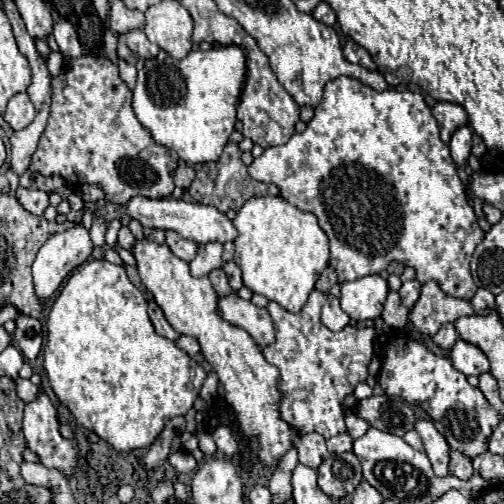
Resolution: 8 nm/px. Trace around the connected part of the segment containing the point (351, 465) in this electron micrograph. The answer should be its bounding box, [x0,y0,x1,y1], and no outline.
[318,451,362,499]

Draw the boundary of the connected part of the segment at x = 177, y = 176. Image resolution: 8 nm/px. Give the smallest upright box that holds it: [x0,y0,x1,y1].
[174,161,194,189]

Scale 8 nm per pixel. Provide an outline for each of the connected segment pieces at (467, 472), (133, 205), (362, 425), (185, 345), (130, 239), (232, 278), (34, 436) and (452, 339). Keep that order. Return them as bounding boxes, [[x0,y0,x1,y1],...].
[[450,451,474,479],[126,197,238,245],[346,413,370,439],[176,335,200,357],[118,227,136,251],[222,261,242,291],[24,389,76,475],[432,323,458,351]]

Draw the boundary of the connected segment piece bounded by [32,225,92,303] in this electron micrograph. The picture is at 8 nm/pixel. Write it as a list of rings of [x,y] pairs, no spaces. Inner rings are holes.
[[[76,225],[68,231],[62,231],[62,233],[56,233],[52,235],[38,251],[36,255],[36,261],[32,265],[32,275],[34,275],[34,291],[36,291],[36,297],[40,303],[46,303],[50,301],[50,297],[58,291],[60,283],[64,281],[64,277],[76,269],[78,265],[82,265],[88,257],[92,255],[92,241],[90,241],[90,235],[88,231],[82,227],[82,225]]]

